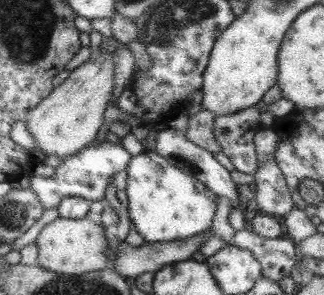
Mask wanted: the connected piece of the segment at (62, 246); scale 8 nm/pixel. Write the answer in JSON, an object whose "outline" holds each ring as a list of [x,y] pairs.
{"outline":[[[56,217],[40,230],[34,240],[37,246],[37,265],[63,275],[79,275],[107,268],[110,261],[106,255],[108,247],[103,230],[107,229],[86,217],[77,220]]]}

